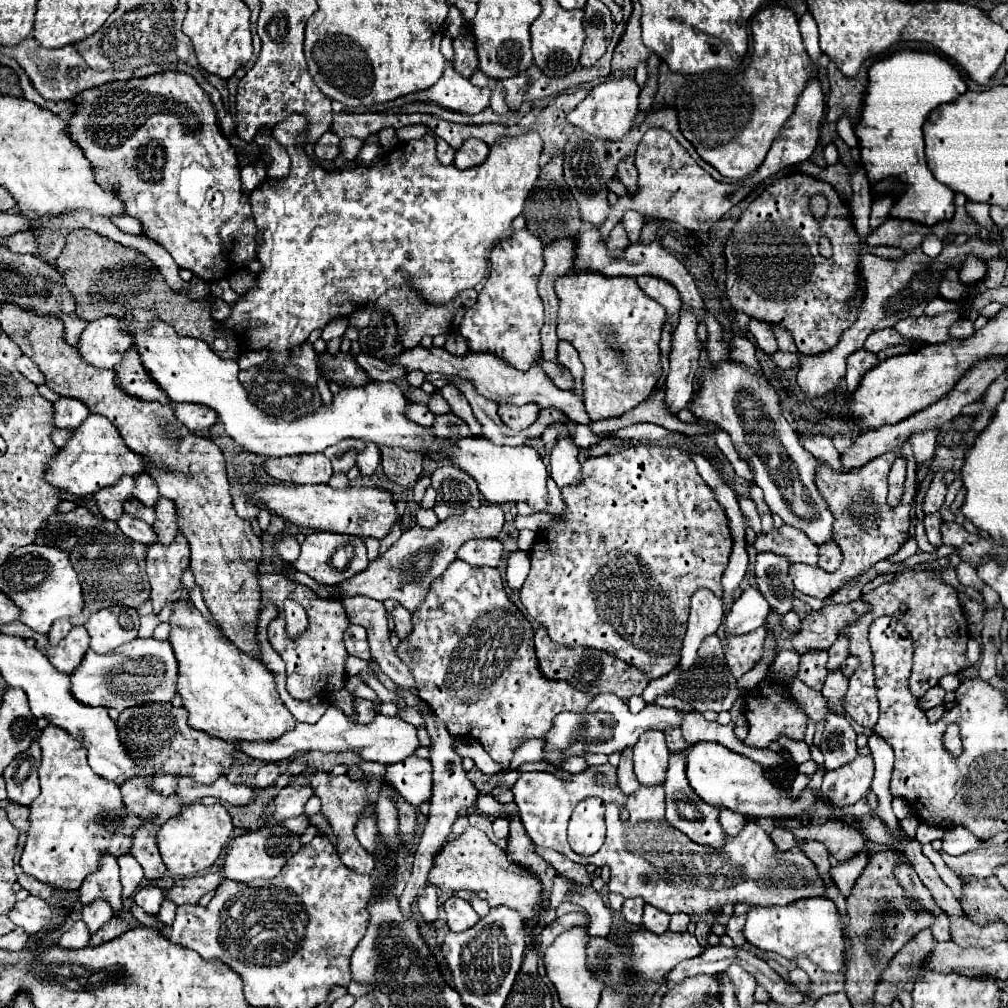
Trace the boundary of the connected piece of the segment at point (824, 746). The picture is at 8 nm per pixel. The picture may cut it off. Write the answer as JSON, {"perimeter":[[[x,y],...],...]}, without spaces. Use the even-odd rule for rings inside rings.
{"perimeter":[[[829,711],[825,717],[823,737],[819,741],[819,749],[825,757],[825,767],[837,769],[837,767],[853,761],[857,755],[855,739],[857,739],[857,733],[851,727],[851,723],[847,721],[847,717]]]}

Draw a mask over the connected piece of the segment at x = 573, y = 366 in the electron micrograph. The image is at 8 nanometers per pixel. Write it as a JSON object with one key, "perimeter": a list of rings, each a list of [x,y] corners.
{"perimeter":[[[565,341],[559,343],[559,363],[571,371],[571,375],[575,377],[575,391],[581,395],[581,393],[583,393],[583,387],[581,387],[583,365],[581,365],[581,361],[579,361],[577,351],[575,351],[569,343],[565,343]]]}

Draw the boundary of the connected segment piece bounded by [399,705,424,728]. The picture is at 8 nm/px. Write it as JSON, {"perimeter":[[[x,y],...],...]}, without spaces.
{"perimeter":[[[408,705],[400,710],[399,716],[406,722],[411,723],[415,727],[419,728],[424,726],[424,721],[419,712]]]}

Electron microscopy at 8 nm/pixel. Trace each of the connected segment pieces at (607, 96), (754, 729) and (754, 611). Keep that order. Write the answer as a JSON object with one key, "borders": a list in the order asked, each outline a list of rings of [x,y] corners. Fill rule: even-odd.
{"borders":[[[[621,77],[621,79],[613,79],[613,81],[605,81],[599,83],[591,89],[591,93],[569,113],[567,121],[571,125],[575,125],[577,129],[595,135],[599,139],[605,141],[619,141],[631,127],[633,115],[639,111],[637,109],[637,97],[639,97],[639,87],[635,83],[635,79],[629,77]]],[[[763,679],[759,683],[759,687],[755,687],[753,691],[747,693],[747,723],[749,723],[749,735],[745,737],[745,743],[751,747],[767,747],[771,741],[775,741],[781,735],[787,735],[795,741],[803,739],[805,735],[805,713],[803,709],[791,699],[789,691],[785,691],[785,687],[781,683],[777,683],[777,687],[773,687],[773,683],[769,679]],[[769,695],[777,695],[779,699],[767,699]]],[[[749,587],[741,593],[741,597],[733,603],[731,611],[725,617],[723,629],[731,635],[749,633],[765,623],[765,617],[769,613],[769,603],[759,593],[759,589]]]]}

